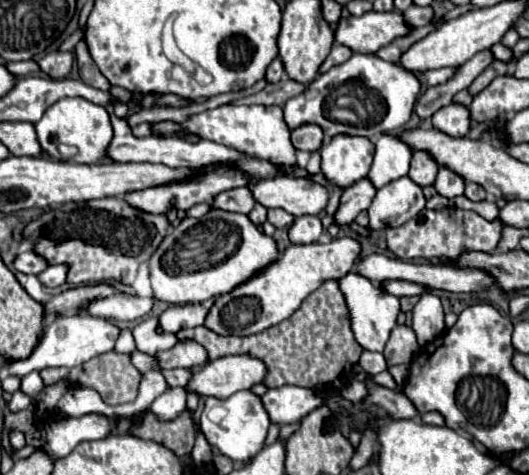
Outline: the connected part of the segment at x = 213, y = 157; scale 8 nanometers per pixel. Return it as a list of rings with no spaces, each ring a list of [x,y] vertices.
[[[111,115],[111,123],[113,123],[113,143],[109,147],[109,157],[113,161],[119,163],[139,163],[139,161],[147,161],[147,163],[163,163],[167,167],[203,167],[209,163],[225,163],[225,161],[239,161],[243,155],[239,151],[233,151],[225,145],[201,139],[199,143],[187,143],[179,137],[135,137],[131,133],[131,127],[127,125],[127,119]]]

